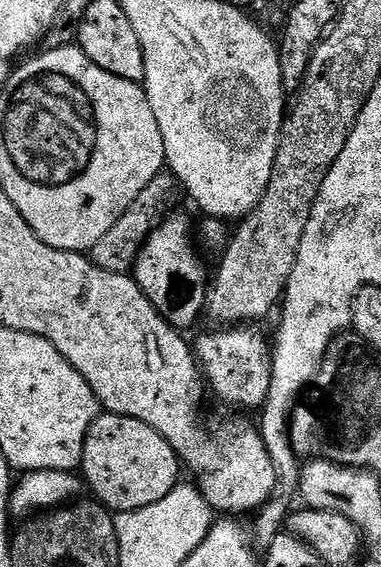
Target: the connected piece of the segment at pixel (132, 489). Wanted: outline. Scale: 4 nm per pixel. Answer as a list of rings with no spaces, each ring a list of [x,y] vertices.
[[[108,411],[97,416],[87,431],[80,468],[85,469],[83,481],[88,492],[90,489],[94,493],[90,494],[114,514],[139,511],[159,503],[159,499],[171,495],[183,474],[177,453],[155,427]]]

